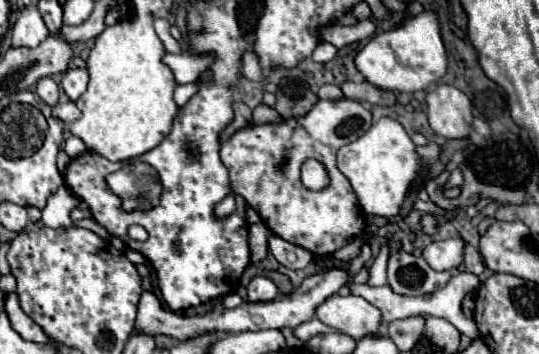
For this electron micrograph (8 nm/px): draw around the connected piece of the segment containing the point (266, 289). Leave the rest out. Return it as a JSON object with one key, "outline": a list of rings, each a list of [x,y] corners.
{"outline":[[[256,276],[250,284],[248,284],[248,298],[250,302],[272,302],[280,296],[276,284],[268,278]]]}

